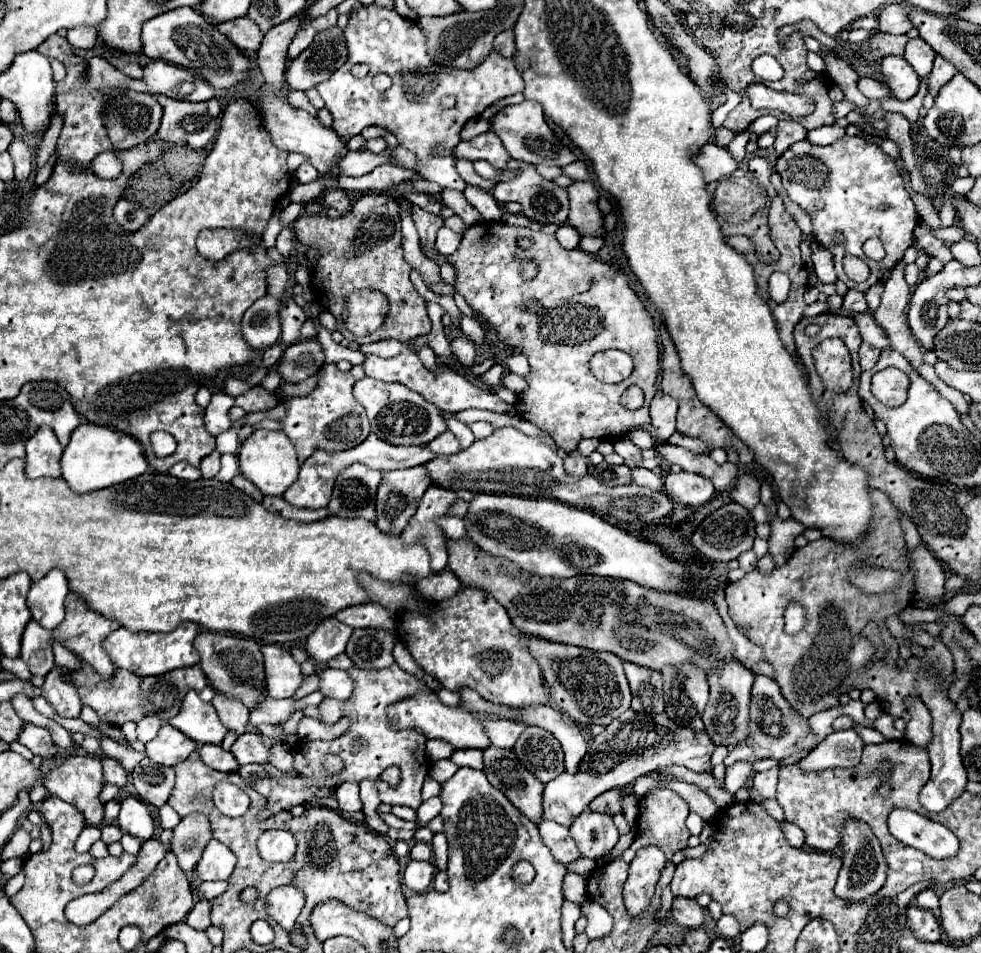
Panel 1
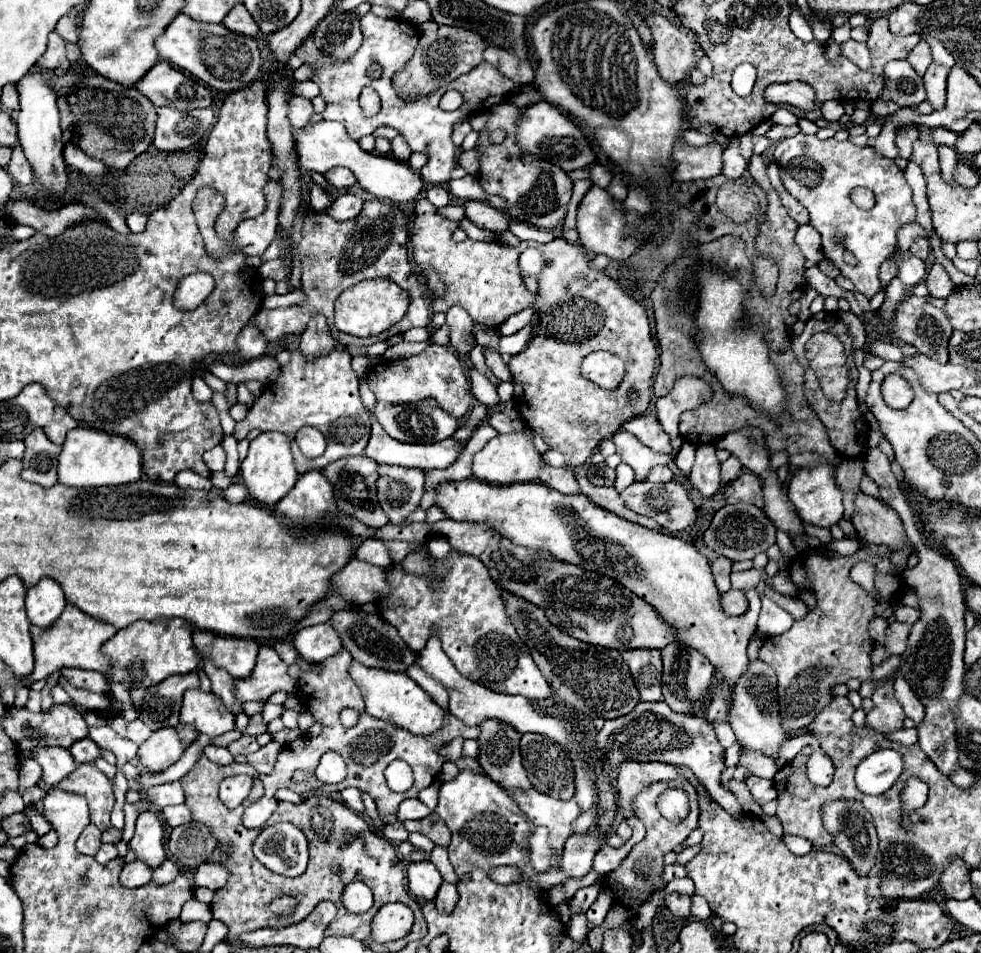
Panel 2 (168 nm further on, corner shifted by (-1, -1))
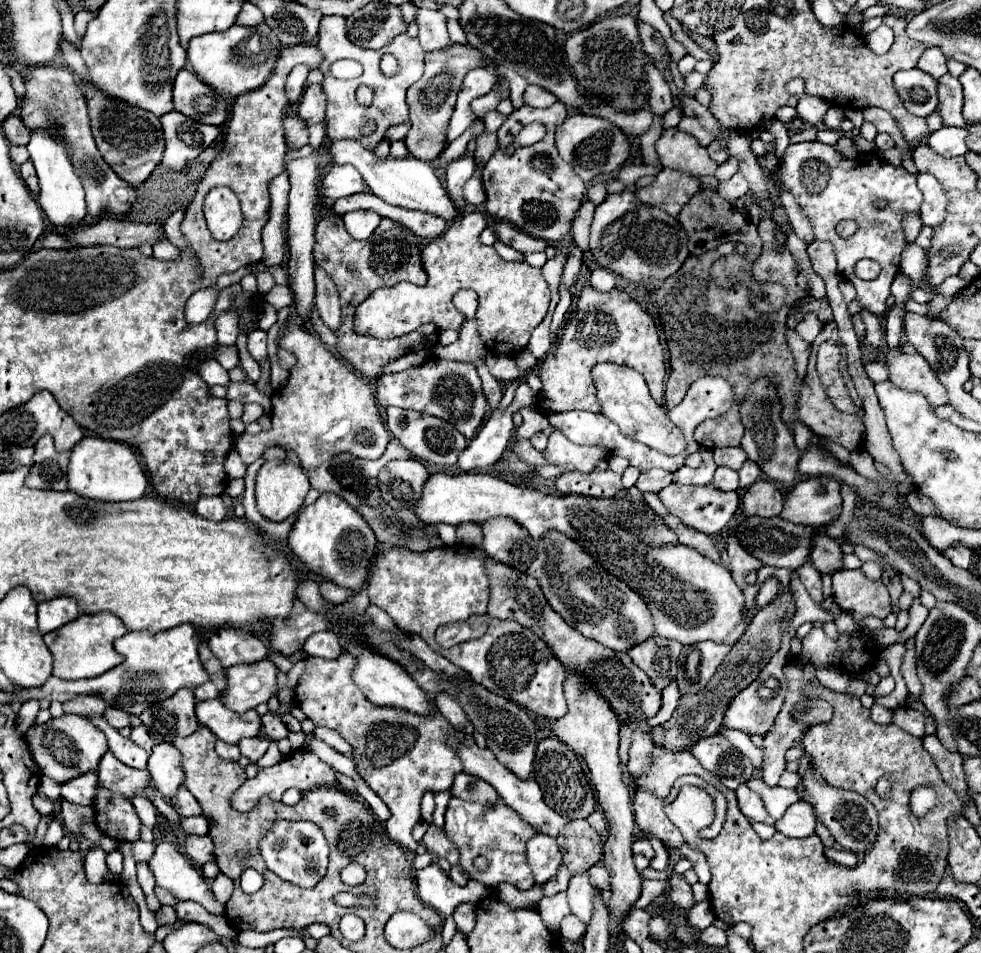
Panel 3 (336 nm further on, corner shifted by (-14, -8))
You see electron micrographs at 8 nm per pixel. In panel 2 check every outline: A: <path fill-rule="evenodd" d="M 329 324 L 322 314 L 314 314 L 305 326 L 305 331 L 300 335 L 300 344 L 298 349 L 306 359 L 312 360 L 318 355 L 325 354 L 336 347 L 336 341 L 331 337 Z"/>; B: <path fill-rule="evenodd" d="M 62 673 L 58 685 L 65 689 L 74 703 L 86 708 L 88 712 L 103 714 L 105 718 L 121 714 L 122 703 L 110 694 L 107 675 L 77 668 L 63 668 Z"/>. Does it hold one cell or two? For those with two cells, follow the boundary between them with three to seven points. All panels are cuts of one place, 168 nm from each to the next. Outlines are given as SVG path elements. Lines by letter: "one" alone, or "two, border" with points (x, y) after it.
A: one
B: two, border (62, 676), (74, 686), (92, 692), (109, 693)

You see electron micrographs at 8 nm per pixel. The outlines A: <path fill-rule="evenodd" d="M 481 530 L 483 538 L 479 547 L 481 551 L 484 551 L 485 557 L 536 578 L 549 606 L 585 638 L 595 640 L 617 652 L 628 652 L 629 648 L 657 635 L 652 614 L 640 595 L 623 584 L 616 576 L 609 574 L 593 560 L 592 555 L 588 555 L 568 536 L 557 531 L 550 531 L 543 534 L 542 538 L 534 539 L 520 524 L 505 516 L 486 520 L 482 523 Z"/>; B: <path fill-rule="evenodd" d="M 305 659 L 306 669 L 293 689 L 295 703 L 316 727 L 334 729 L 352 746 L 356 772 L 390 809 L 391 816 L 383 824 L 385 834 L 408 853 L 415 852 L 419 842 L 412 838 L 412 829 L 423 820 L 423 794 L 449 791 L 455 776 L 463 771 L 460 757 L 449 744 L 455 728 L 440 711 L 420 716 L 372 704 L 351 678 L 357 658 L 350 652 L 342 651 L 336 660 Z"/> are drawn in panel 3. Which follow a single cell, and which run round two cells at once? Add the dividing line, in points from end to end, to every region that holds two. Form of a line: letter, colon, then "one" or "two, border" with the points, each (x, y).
A: one
B: one

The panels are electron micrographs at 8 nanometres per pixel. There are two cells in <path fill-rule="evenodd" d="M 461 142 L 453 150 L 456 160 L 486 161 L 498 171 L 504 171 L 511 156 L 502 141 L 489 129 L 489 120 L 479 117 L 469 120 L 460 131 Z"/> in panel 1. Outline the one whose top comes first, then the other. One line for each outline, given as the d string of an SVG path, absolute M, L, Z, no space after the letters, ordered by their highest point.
M479 117L469 120L462 131L460 131L461 141L472 140L475 136L479 136L489 130L489 120L485 120Z
M490 129L472 140L459 142L453 155L456 160L486 161L498 171L504 171L511 158L503 148L502 141Z

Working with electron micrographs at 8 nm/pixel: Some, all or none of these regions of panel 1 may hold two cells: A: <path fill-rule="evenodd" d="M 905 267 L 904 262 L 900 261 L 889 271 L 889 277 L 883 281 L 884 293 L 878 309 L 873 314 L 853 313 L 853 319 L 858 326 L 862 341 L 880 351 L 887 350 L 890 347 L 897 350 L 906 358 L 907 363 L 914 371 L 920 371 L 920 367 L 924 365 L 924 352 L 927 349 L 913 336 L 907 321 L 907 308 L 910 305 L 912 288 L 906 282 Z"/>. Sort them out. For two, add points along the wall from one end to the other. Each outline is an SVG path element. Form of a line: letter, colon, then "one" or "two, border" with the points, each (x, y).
A: two, border (872, 314), (874, 321), (882, 329), (891, 346)

